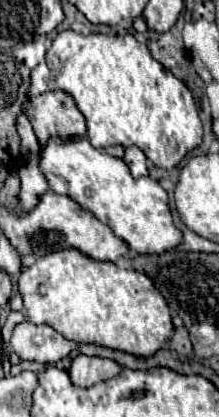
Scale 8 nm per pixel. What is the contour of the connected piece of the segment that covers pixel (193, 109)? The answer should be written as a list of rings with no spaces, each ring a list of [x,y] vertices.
[[[73,29],[61,31],[49,51],[43,63],[39,63],[31,71],[31,89],[29,95],[43,95],[49,91],[65,91],[69,93],[77,109],[83,113],[87,121],[87,137],[93,147],[105,149],[113,145],[123,147],[139,147],[145,157],[161,169],[173,169],[189,151],[197,149],[201,145],[203,129],[197,113],[197,105],[193,99],[193,93],[189,87],[173,77],[171,71],[167,71],[159,61],[155,61],[147,49],[147,45],[139,43],[133,35],[81,35]]]

